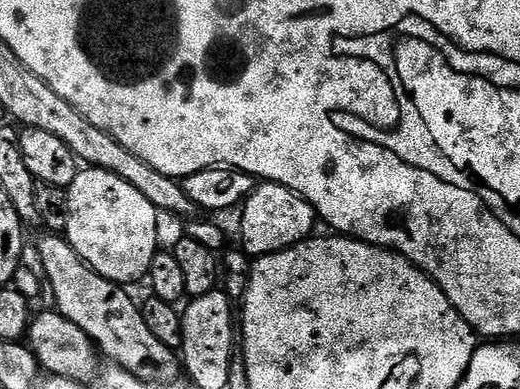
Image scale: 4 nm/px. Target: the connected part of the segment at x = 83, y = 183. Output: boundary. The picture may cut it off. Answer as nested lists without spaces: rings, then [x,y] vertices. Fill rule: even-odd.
[[[79,169],[76,180],[65,187],[68,196],[68,228],[65,239],[97,274],[109,282],[131,284],[147,277],[152,260],[160,253],[157,210],[128,180],[120,180],[111,170]]]

